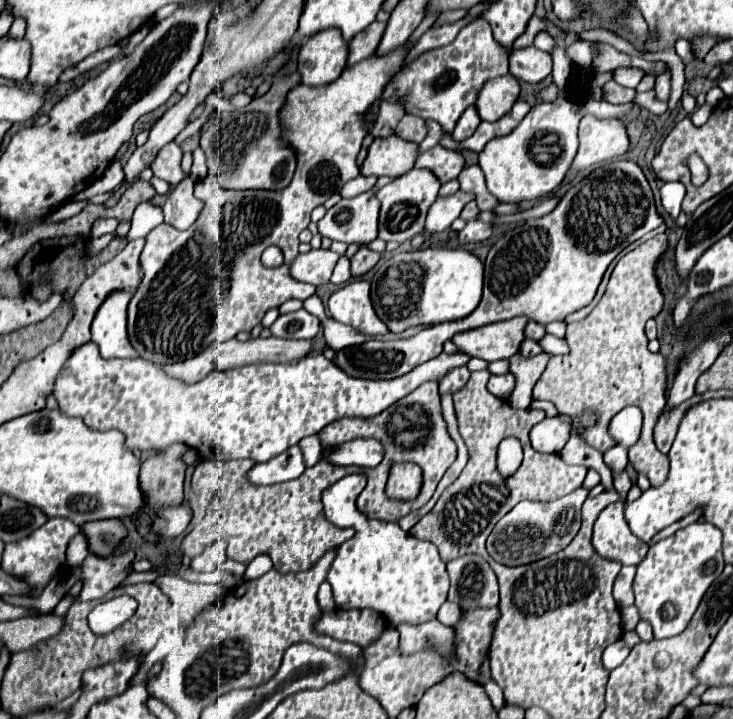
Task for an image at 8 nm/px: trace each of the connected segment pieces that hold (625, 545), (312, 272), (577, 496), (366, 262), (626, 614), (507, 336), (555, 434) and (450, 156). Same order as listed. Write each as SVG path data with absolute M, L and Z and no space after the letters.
M626 472L614 474L614 488L620 494L620 500L606 506L596 524L594 524L594 536L592 546L596 544L596 552L606 560L616 560L620 564L640 564L640 560L648 552L648 544L640 542L624 520L624 506L626 506L626 494L630 490L632 482Z
M320 248L320 250L310 250L308 254L300 254L300 256L292 262L290 274L292 274L296 280L300 280L300 282L310 282L310 284L318 286L318 284L324 284L324 282L330 280L336 265L336 260L338 260L338 256L336 256L336 252L332 252L332 250L322 250L322 248Z
M578 488L554 502L516 504L504 518L500 518L500 522L494 526L492 534L488 536L488 554L496 562L504 562L508 566L522 566L560 552L572 542L572 538L580 530L580 508L586 496L588 490Z
M362 246L362 248L350 258L350 262L352 262L352 276L362 276L362 274L366 274L372 266L376 266L378 260L380 260L380 252L374 252L374 250Z
M630 606L630 608L624 608L622 610L622 624L624 624L624 630L634 630L636 624L638 624L640 616L638 616L638 610L636 606Z
M510 318L496 324L486 324L456 334L452 342L460 352L488 362L510 358L518 352L518 346L524 340L526 322L526 318Z
M544 418L530 432L532 448L538 452L560 452L570 438L568 424L558 418Z
M438 144L432 150L418 156L416 168L428 168L440 178L440 182L448 182L458 178L460 170L464 168L464 156L456 150L450 150Z

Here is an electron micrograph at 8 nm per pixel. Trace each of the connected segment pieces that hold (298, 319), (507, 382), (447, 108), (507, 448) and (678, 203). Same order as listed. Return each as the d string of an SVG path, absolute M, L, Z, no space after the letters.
M304 308L296 312L288 312L276 318L276 322L270 326L272 336L276 338L314 338L318 334L320 320L306 312Z
M492 374L492 376L490 376L488 390L490 390L494 396L506 400L506 398L510 396L512 388L514 388L514 376L512 376L512 374L502 374L502 376Z
M478 18L466 24L452 44L428 50L418 60L402 68L394 84L386 88L384 98L388 98L388 94L396 88L404 94L406 112L436 120L446 132L452 132L462 112L476 102L484 82L504 74L508 74L508 50L496 42L488 22Z
M504 438L498 446L498 458L496 458L498 472L504 478L508 478L520 468L520 464L522 464L520 442L516 442L516 438Z
M666 182L660 188L660 194L662 194L662 204L670 212L670 216L678 218L678 214L682 210L682 200L684 200L684 194L686 194L686 186L682 182Z

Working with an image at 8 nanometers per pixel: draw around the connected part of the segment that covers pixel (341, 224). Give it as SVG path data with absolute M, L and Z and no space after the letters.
M382 176L378 178L372 190L358 194L354 198L342 198L318 222L320 234L330 240L340 240L346 244L372 242L378 234L378 210L381 206L376 198L376 192L386 182L390 180Z

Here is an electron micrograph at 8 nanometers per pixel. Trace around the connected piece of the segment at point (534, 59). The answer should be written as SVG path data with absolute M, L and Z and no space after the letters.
M536 46L520 48L510 52L510 74L518 80L536 84L552 72L552 58L548 52L538 50Z

